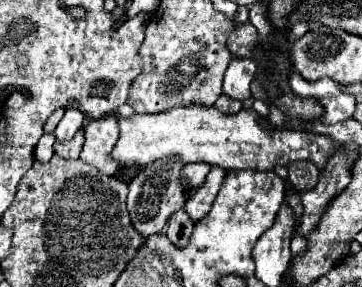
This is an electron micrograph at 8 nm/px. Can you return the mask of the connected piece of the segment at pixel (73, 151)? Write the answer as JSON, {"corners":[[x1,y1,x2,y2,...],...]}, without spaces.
{"corners":[[83,128,75,134,73,140,67,142,55,142,55,152,63,158,79,158,79,152,83,148]]}

